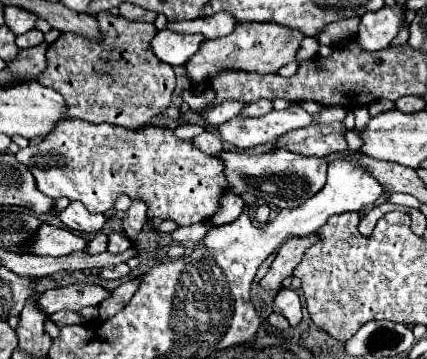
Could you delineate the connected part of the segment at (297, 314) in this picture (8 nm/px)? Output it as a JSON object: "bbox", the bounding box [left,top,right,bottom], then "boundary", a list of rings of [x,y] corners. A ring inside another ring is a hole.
{"bbox":[273,289,301,327],"boundary":[[[281,289],[273,301],[273,311],[283,315],[291,327],[295,327],[301,321],[301,301],[297,291],[293,289]]]}

